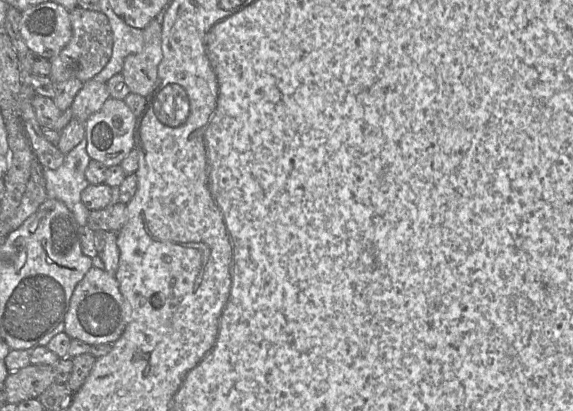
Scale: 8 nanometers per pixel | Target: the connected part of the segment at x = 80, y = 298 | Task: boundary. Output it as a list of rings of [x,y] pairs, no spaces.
[[[92,266],[74,289],[64,322],[64,332],[71,339],[89,345],[113,344],[117,341],[127,325],[127,304],[115,275]]]

